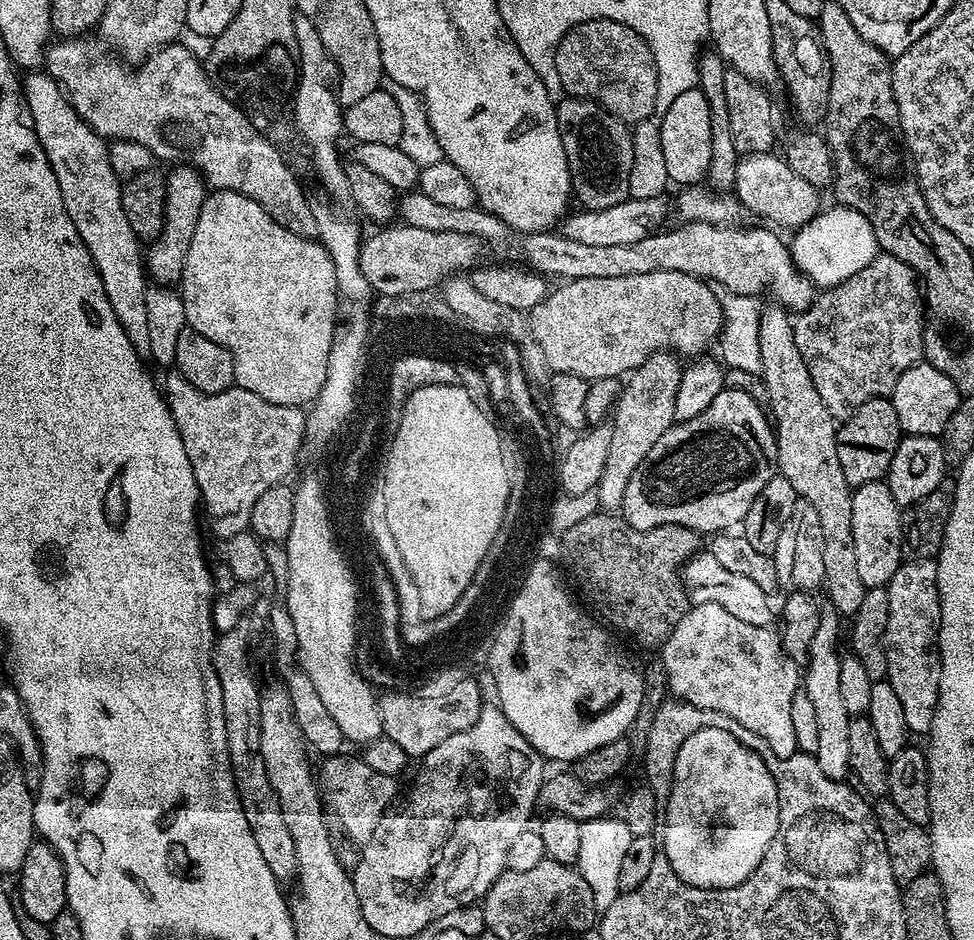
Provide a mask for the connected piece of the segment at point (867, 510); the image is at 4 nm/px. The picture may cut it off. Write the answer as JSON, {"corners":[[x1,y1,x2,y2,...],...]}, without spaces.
{"corners":[[875,480,853,491,850,526,854,526,854,555,865,589,885,587,894,578,904,556,902,508,894,502,887,483]]}

